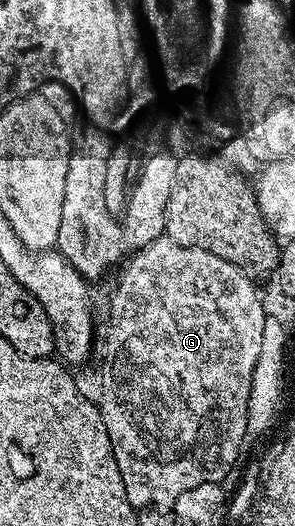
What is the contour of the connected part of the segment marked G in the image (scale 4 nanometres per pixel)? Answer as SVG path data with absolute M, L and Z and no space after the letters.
M165 236L152 240L152 244L137 251L121 270L122 279L110 298L110 327L106 330L106 359L102 362L102 419L104 428L108 428L108 440L112 444L112 452L124 480L124 492L130 503L135 508L170 508L177 498L184 496L184 492L197 488L199 484L220 483L243 453L241 450L244 449L246 441L245 420L250 375L256 368L256 360L259 359L264 320L268 310L262 307L253 284L249 282L251 279L238 267L228 260L220 260L220 256L212 252L197 250L195 246L181 246Z

